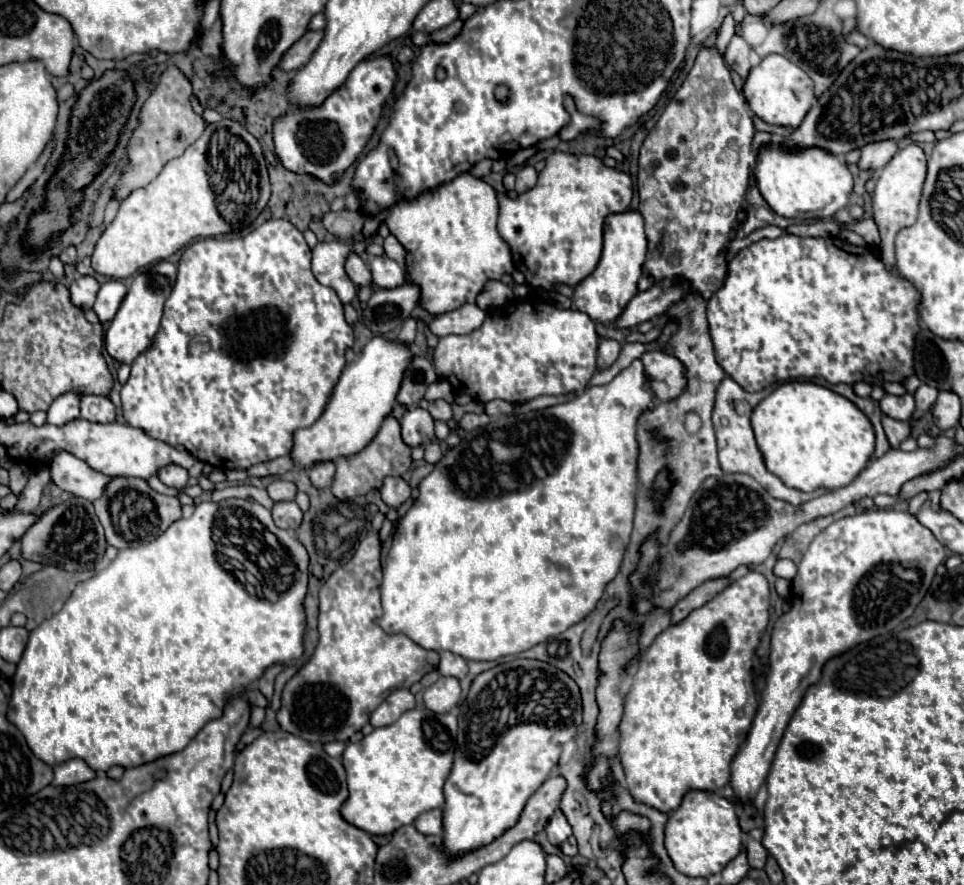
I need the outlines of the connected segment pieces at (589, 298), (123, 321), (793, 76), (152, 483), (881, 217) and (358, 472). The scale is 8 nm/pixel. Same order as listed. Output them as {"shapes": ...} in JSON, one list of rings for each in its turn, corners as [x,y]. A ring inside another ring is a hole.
{"shapes":[[[[627,211],[619,215],[609,215],[605,219],[605,241],[603,255],[593,269],[579,285],[573,287],[571,301],[579,311],[585,311],[593,321],[603,325],[611,325],[623,313],[627,303],[639,293],[637,281],[643,273],[645,253],[647,253],[647,237],[643,233],[643,217],[637,211]]],[[[171,261],[155,263],[137,273],[115,319],[109,323],[109,329],[105,333],[105,349],[113,359],[117,359],[119,363],[133,363],[137,355],[149,349],[155,333],[159,331],[163,305],[173,289],[175,279],[177,279],[177,267]]],[[[769,55],[761,61],[761,65],[753,67],[743,85],[743,95],[751,111],[759,119],[763,119],[769,125],[791,127],[791,129],[801,125],[815,97],[813,81],[809,79],[809,75],[803,69],[799,69],[795,63],[785,59],[783,55]]],[[[156,475],[147,479],[147,483],[149,483],[149,486],[157,492],[171,496],[178,496],[180,493],[187,493],[187,489],[189,489],[189,487],[185,487],[185,489],[177,491],[175,488],[169,488],[164,485]]],[[[909,143],[901,147],[895,157],[883,167],[873,191],[873,219],[881,231],[881,247],[883,247],[883,263],[889,271],[895,273],[895,253],[893,253],[893,239],[895,233],[907,225],[913,225],[917,219],[917,207],[921,199],[921,189],[925,183],[927,173],[927,157],[921,147]]],[[[389,415],[389,417],[385,417],[385,421],[383,421],[379,433],[375,435],[375,439],[359,455],[339,457],[335,461],[335,465],[337,465],[337,471],[335,471],[335,477],[333,477],[333,483],[331,483],[331,493],[341,501],[353,499],[355,495],[365,495],[371,489],[379,489],[383,479],[389,477],[389,475],[393,475],[393,477],[405,475],[407,469],[411,467],[411,449],[401,439],[399,421]]]]}

